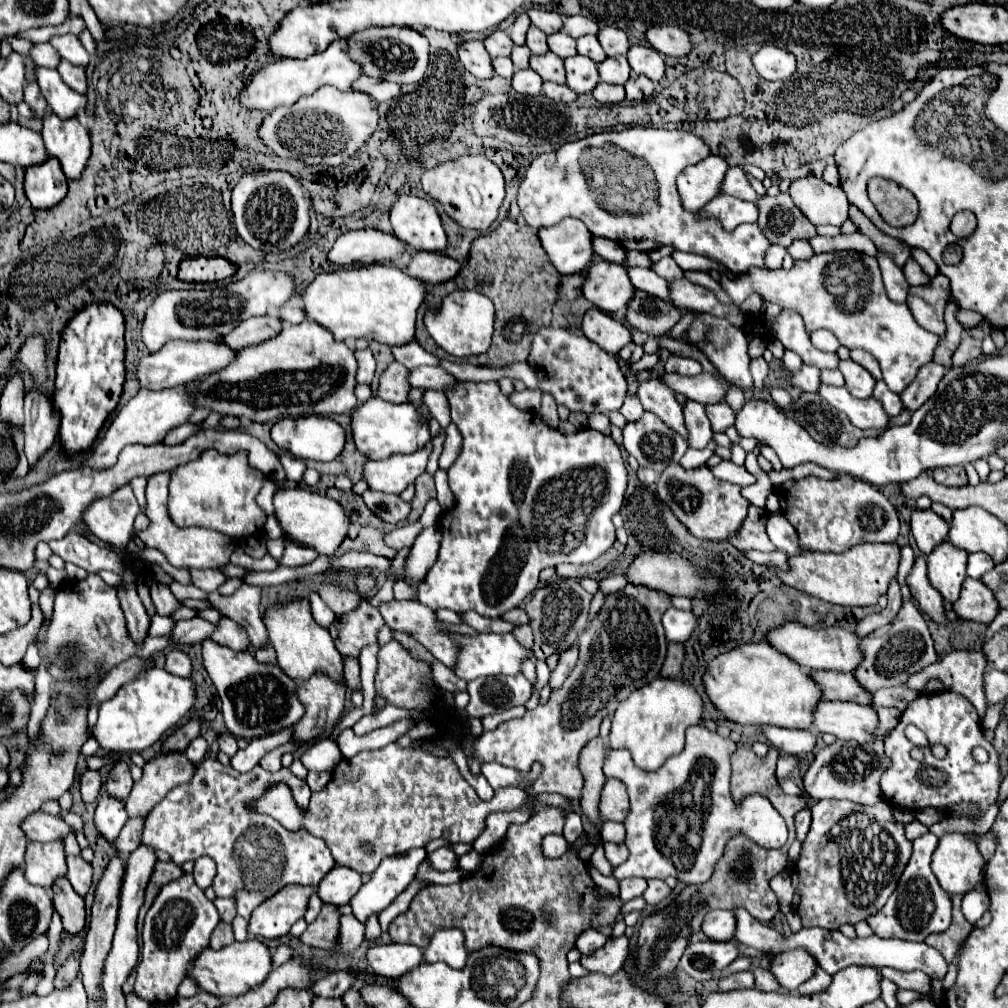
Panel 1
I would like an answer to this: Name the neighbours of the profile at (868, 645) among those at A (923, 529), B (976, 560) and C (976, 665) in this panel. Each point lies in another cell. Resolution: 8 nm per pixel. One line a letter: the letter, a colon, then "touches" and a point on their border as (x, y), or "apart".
A: apart
B: apart
C: touches (921, 670)

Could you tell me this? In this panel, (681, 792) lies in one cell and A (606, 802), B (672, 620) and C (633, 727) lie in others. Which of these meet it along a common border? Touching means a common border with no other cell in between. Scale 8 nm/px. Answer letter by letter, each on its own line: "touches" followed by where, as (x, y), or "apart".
A: touches (627, 793)
B: apart
C: touches (663, 762)

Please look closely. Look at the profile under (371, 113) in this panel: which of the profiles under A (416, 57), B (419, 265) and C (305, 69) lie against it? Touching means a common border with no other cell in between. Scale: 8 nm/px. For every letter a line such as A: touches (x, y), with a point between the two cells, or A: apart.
A: apart
B: apart
C: touches (311, 94)

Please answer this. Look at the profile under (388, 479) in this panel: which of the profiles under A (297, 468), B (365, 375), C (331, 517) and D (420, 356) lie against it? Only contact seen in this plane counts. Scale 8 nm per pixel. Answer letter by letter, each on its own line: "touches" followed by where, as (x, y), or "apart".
A: apart
B: apart
C: apart
D: apart

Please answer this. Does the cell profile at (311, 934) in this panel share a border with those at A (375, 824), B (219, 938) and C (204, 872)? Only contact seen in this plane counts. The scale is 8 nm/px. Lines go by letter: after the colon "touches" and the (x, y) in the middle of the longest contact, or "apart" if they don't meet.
A: apart
B: apart
C: apart

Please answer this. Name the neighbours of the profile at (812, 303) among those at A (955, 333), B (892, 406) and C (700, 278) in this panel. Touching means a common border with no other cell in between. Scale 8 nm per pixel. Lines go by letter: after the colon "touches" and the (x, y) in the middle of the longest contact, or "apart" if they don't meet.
A: touches (935, 350)
B: touches (889, 388)
C: touches (726, 293)

